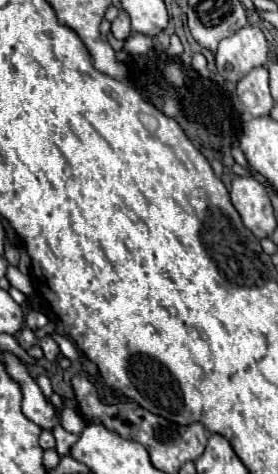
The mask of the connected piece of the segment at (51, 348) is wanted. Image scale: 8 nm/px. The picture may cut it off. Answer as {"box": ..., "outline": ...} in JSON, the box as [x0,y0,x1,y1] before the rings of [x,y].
{"box":[39,338,59,360],"outline":[[[41,338],[39,340],[39,346],[43,348],[43,354],[45,354],[45,358],[47,360],[55,360],[57,358],[57,354],[59,354],[59,346],[57,346],[57,342],[53,340],[53,338]]]}

